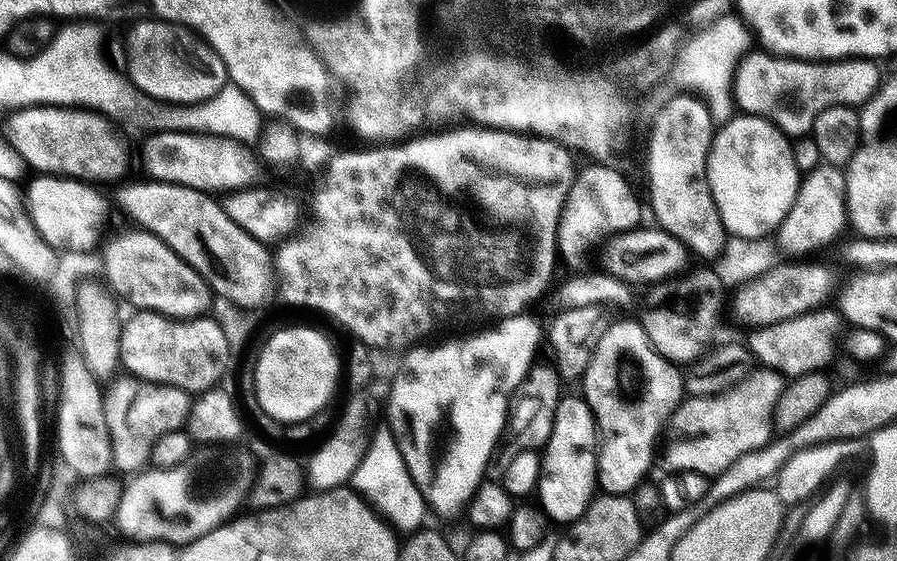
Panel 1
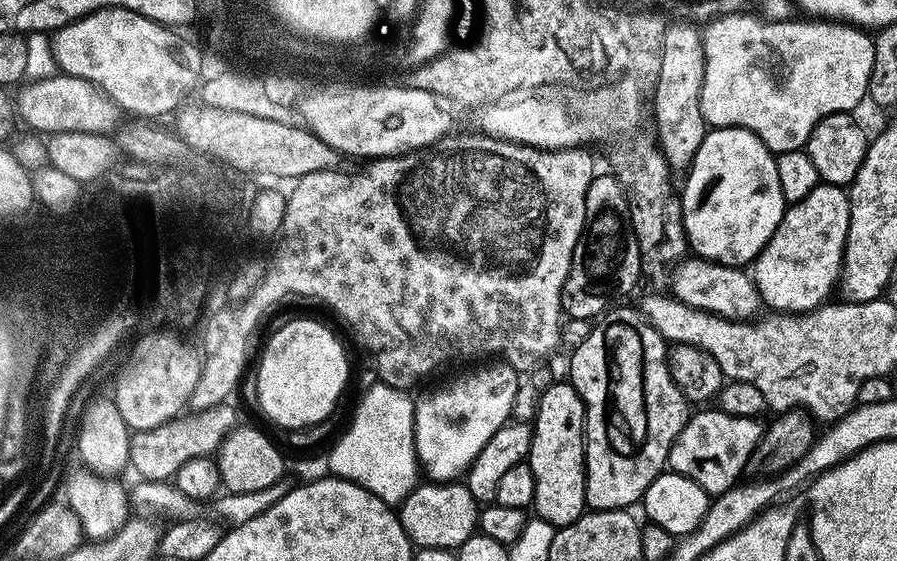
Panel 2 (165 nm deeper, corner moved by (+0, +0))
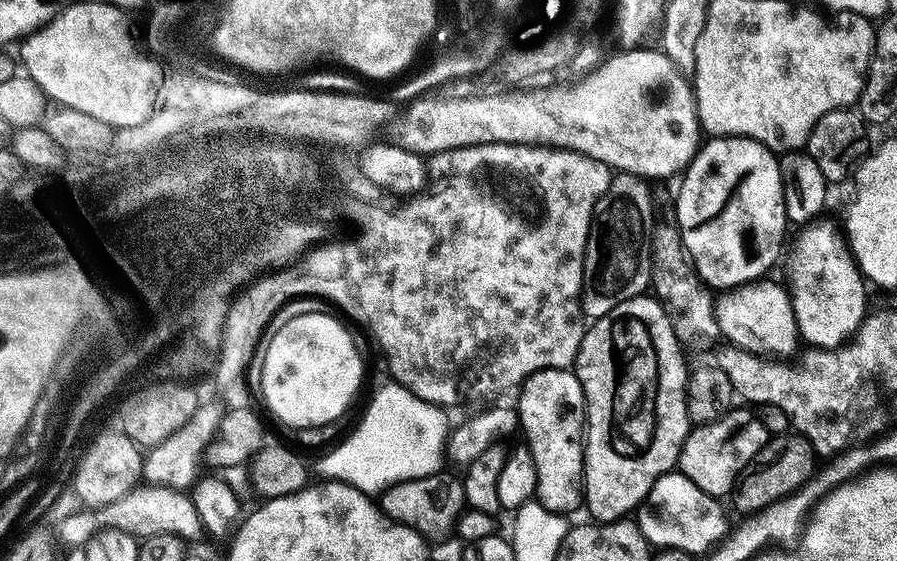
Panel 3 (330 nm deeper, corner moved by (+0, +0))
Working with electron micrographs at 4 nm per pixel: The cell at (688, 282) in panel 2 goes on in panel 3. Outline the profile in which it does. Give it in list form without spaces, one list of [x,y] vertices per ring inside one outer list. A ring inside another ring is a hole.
[[[761,278],[723,291],[715,297],[715,315],[720,334],[731,347],[763,358],[792,358],[792,355],[797,355],[796,347],[801,346],[802,339],[794,318],[789,289],[781,284],[775,284],[772,278]]]

